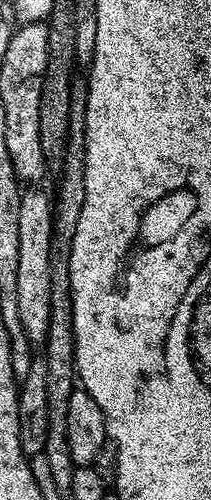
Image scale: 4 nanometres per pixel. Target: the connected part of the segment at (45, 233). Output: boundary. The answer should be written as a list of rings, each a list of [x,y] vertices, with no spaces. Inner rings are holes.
[[[32,187],[21,192],[18,205],[18,287],[16,302],[18,303],[18,319],[22,323],[22,331],[33,343],[42,343],[48,338],[50,327],[50,235],[52,234],[52,199],[40,187]]]

